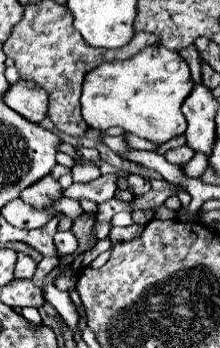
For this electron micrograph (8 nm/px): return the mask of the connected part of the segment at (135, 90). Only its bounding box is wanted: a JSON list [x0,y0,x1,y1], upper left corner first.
[81,44,193,144]

